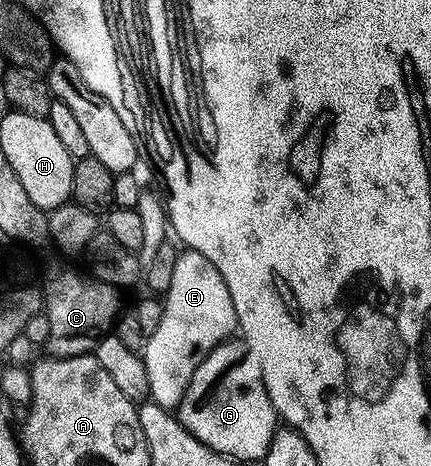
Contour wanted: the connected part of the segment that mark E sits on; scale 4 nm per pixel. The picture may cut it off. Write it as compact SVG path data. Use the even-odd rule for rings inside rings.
M187 249L176 256L173 283L169 283L169 291L162 302L161 323L157 331L146 338L141 356L149 375L150 400L163 409L175 411L193 379L193 371L197 371L203 358L220 341L228 340L236 332L237 322L225 279L221 279L217 267L195 249Z

